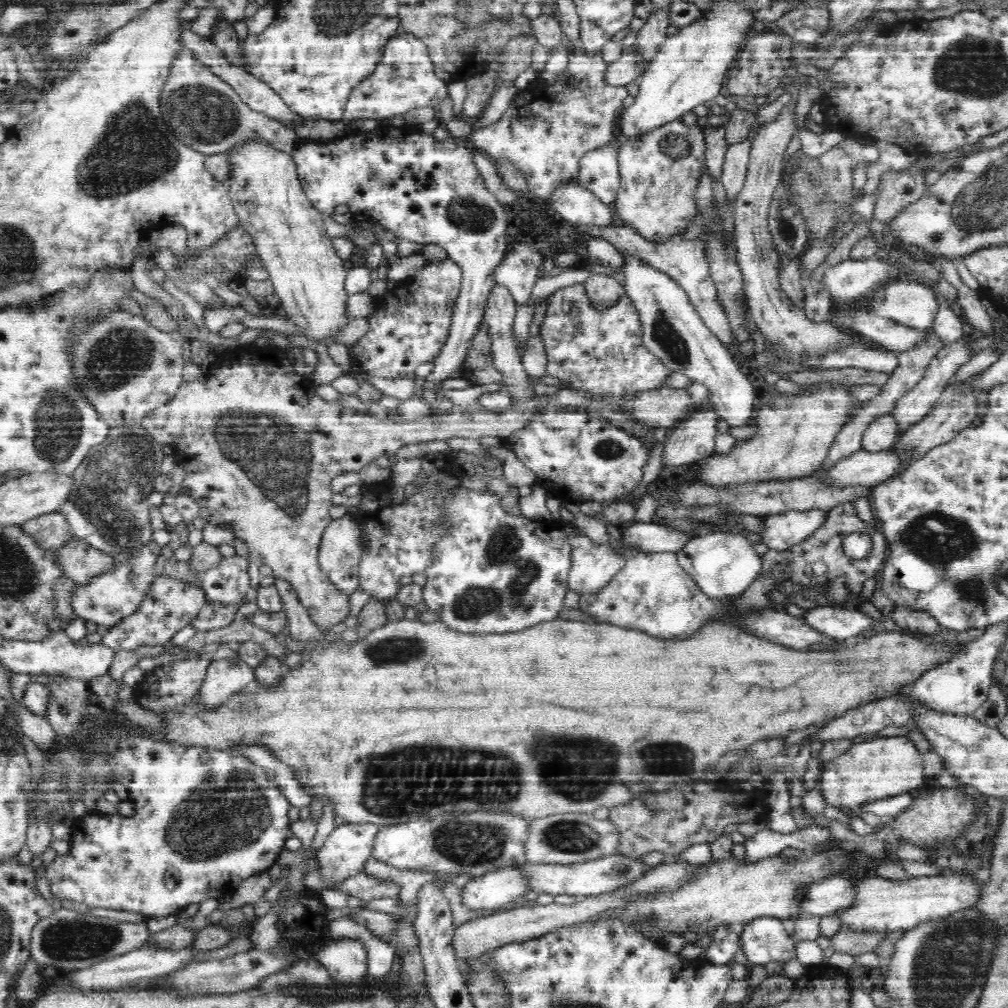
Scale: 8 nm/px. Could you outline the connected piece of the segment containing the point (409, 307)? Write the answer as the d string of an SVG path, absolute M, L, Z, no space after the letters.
M450 258L442 262L428 262L414 278L396 281L393 289L387 289L382 296L374 297L376 308L370 318L366 318L369 329L357 342L349 344L348 350L352 350L351 360L364 368L364 372L377 376L379 379L404 378L402 374L414 372L420 364L433 362L445 347L453 321L455 304L460 289L460 276L462 272L459 266Z

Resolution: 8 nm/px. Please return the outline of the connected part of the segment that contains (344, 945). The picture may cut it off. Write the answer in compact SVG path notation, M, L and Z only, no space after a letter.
M354 938L334 940L316 959L338 982L358 982L368 975L368 953L364 944Z

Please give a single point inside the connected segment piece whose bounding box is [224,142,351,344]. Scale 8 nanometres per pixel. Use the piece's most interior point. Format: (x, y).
(288, 233)

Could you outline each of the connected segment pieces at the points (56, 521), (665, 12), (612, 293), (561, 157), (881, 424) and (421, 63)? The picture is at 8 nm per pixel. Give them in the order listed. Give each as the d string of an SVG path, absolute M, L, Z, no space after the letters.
M50 512L36 516L24 523L24 530L33 534L37 544L46 549L58 549L75 536L62 512Z
M669 6L662 8L662 10L656 10L654 14L650 14L648 21L644 23L638 36L636 36L634 46L640 51L646 66L652 62L652 58L658 54L660 47L669 36L666 29L671 24L669 15Z
M606 273L592 274L583 285L591 306L598 311L616 306L618 300L625 294L624 286Z
M576 50L569 55L566 71L559 75L553 85L548 85L538 74L536 84L526 91L519 91L512 104L496 122L477 129L468 141L476 149L485 150L495 164L512 161L526 177L527 190L536 196L548 199L558 184L579 178L580 159L588 152L609 145L614 138L615 121L621 116L624 98L629 95L626 86L610 87L603 82L607 64L602 54L590 56Z
M891 414L880 416L868 424L862 436L862 449L867 452L881 452L893 449L899 436L898 426Z
M402 33L390 48L386 48L386 56L382 55L382 64L378 64L378 72L370 75L366 84L358 84L350 92L342 122L347 126L354 120L376 120L382 123L383 119L393 118L398 114L430 107L435 110L441 101L448 96L447 83L434 74L434 63L427 54L426 45L418 38Z

